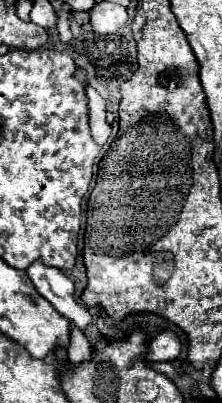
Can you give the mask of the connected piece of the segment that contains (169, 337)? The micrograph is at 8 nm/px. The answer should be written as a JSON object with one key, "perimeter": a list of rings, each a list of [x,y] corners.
{"perimeter":[[[162,331],[156,335],[146,351],[148,361],[174,361],[180,353],[180,339],[172,331]]]}

